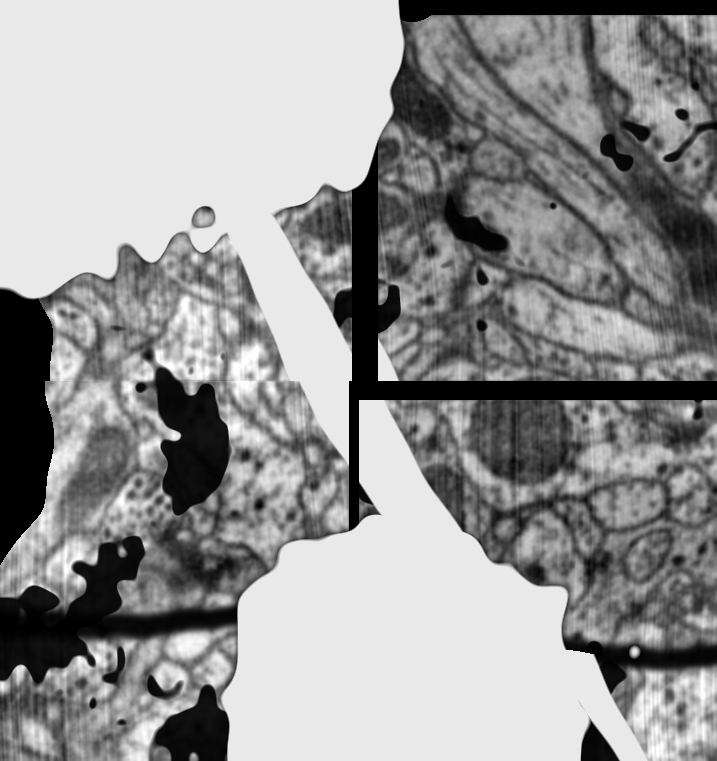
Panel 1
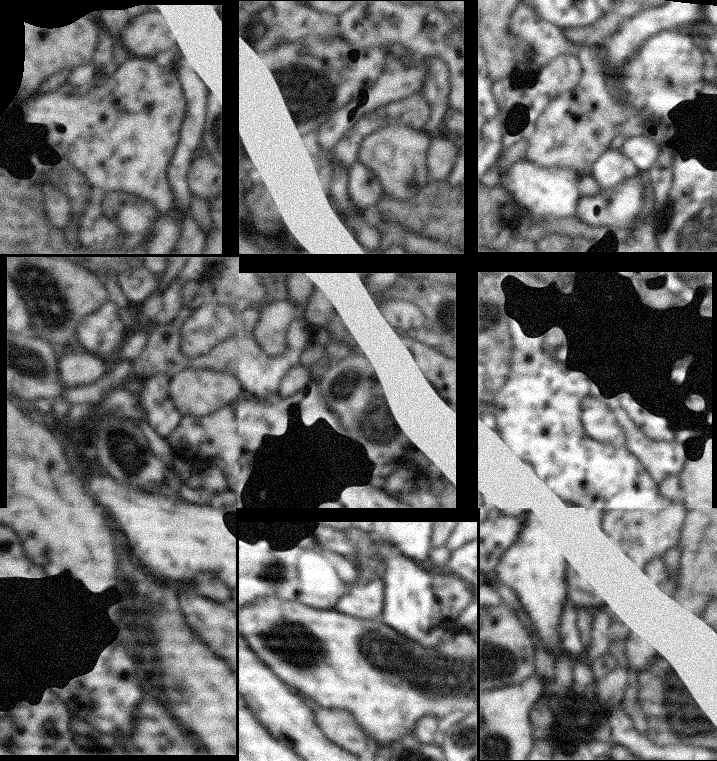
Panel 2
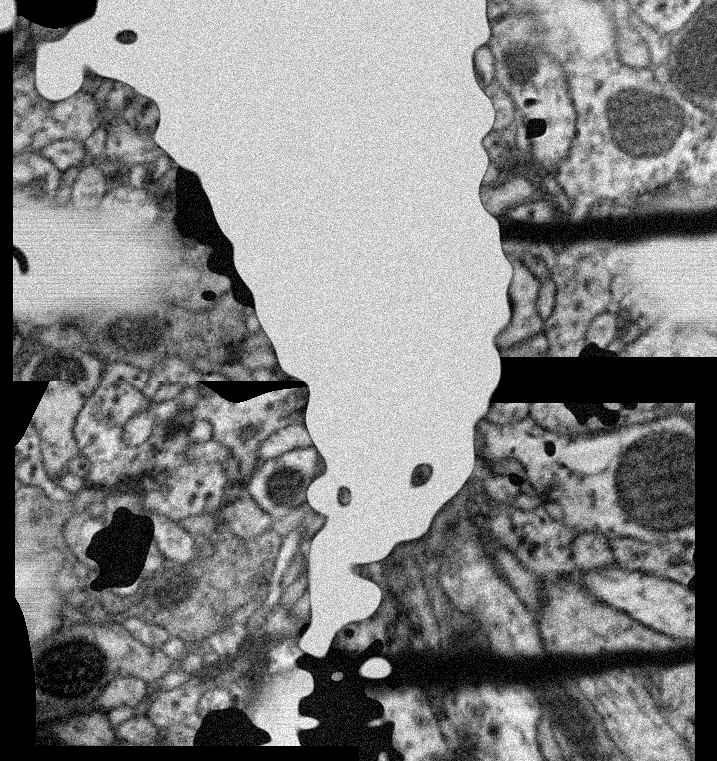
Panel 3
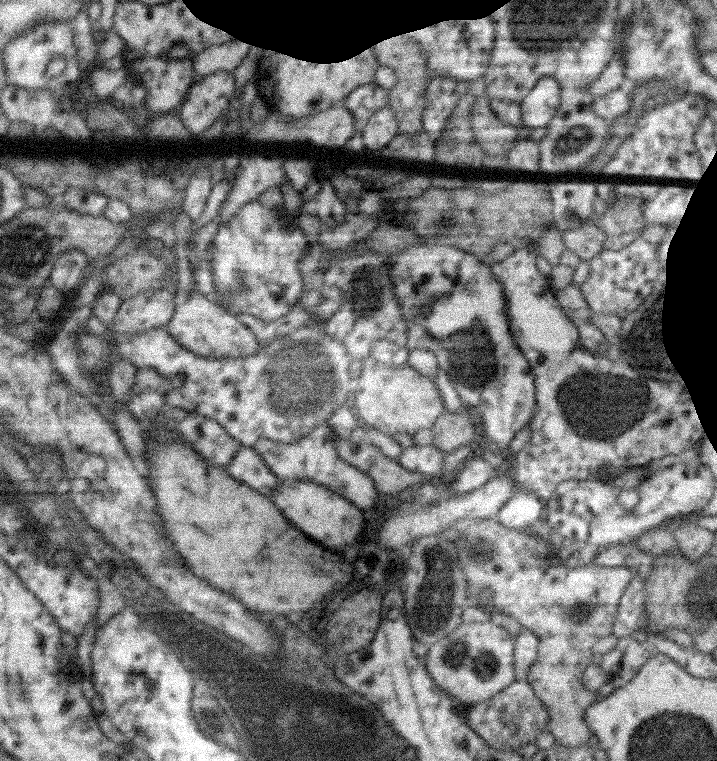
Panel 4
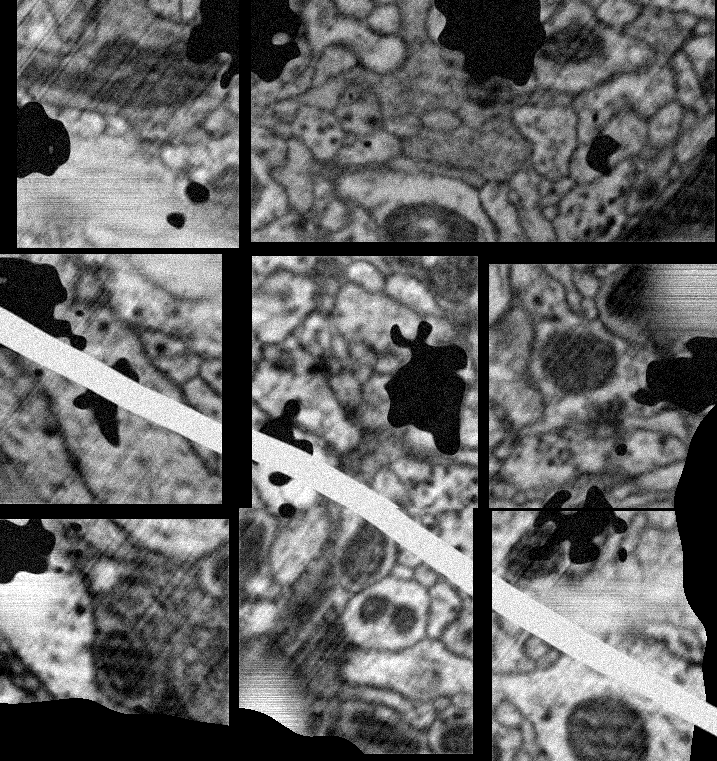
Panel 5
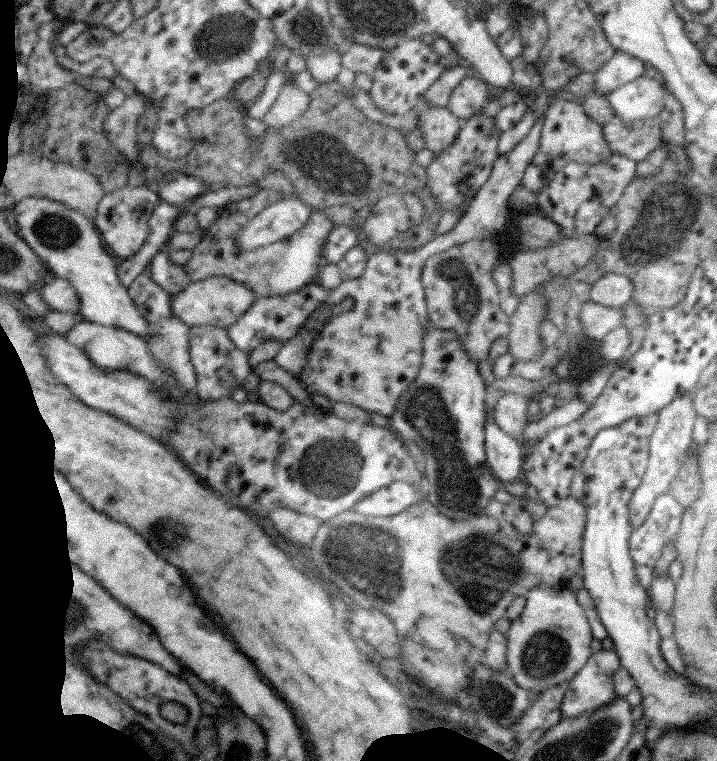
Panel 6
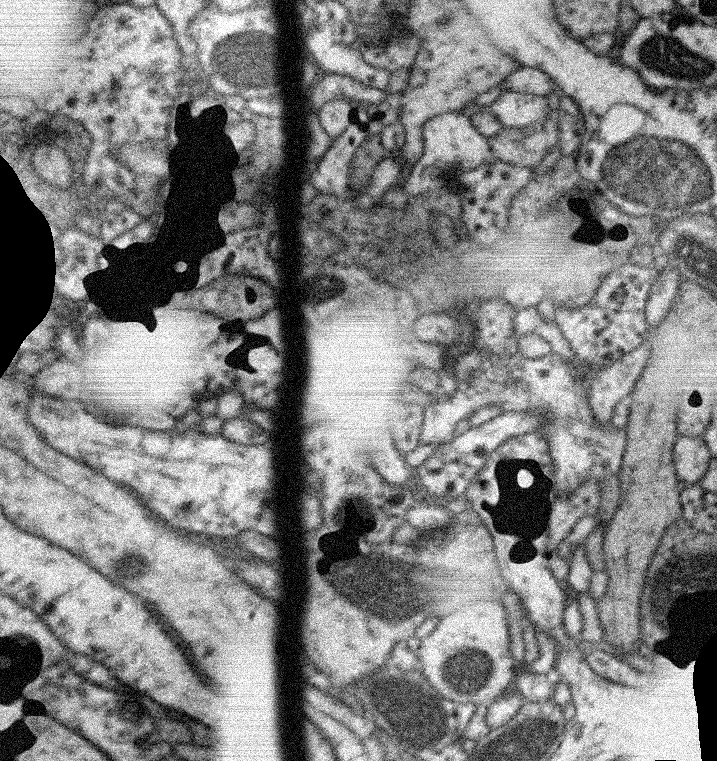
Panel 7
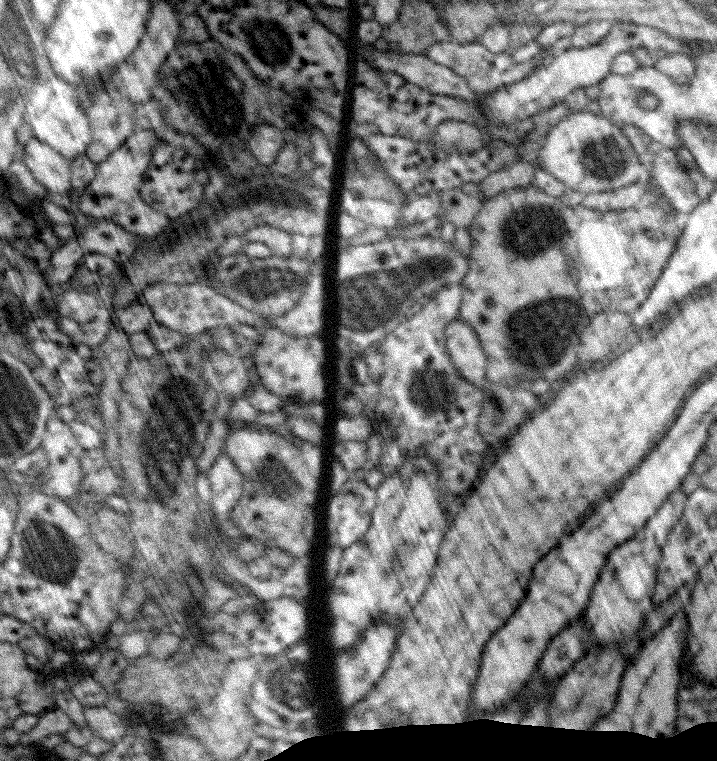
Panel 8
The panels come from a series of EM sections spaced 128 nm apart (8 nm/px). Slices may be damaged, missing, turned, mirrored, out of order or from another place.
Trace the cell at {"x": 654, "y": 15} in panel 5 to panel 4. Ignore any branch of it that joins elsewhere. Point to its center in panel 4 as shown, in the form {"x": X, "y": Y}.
{"x": 520, "y": 216}

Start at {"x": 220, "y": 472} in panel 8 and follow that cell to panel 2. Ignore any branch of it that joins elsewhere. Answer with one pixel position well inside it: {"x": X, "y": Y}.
{"x": 259, "y": 375}

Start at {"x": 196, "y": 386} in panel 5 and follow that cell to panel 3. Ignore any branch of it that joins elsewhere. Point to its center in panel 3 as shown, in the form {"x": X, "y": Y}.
{"x": 591, "y": 553}

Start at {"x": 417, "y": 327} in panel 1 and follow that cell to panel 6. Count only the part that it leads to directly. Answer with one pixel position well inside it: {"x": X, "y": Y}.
{"x": 680, "y": 343}

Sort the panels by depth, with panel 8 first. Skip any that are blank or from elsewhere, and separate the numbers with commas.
8, 6, 7, 2, 1, 3, 4, 5

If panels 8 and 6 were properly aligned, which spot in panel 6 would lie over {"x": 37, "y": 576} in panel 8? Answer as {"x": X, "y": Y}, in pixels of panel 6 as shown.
{"x": 199, "y": 21}

